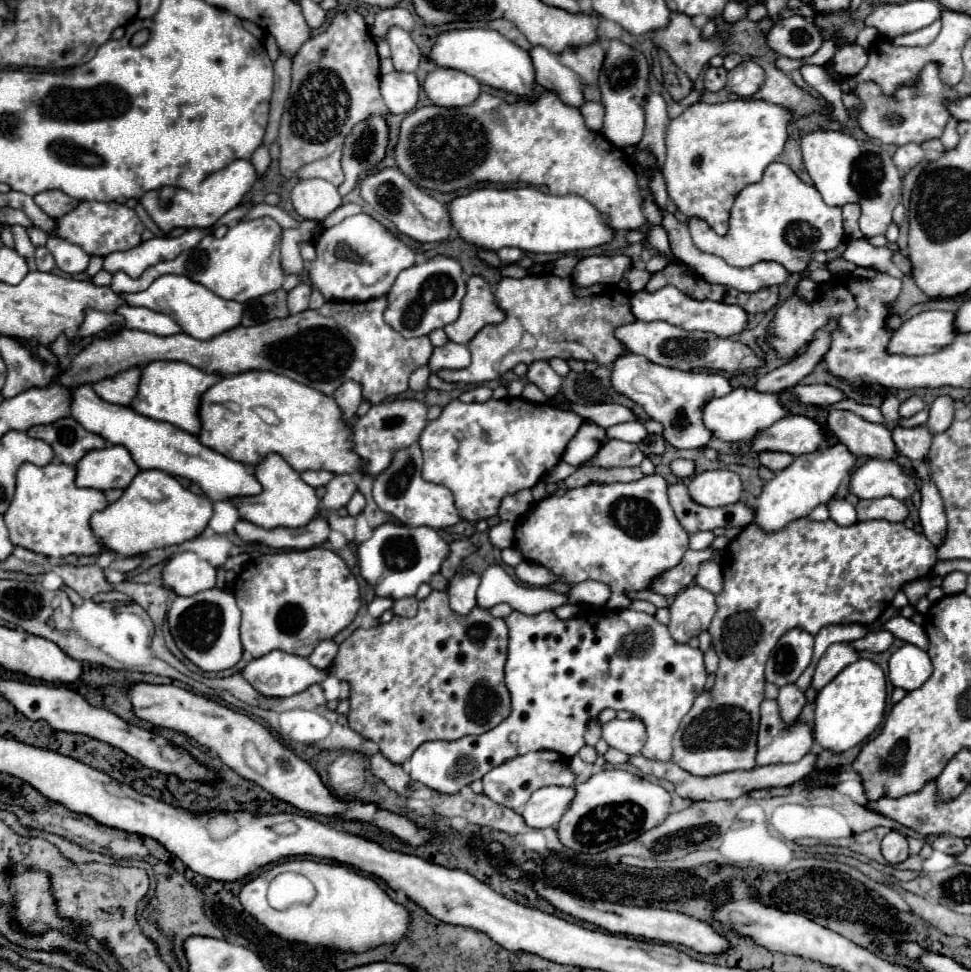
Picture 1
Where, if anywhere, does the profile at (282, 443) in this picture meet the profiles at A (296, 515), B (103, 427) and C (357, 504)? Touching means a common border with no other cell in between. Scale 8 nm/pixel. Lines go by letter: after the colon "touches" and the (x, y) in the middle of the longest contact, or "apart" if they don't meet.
A: touches (281, 458)
B: touches (222, 454)
C: apart

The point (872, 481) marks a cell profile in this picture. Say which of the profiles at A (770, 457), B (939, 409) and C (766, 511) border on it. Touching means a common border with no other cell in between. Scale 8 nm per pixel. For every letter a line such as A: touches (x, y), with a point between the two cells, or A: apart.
A: apart
B: apart
C: touches (846, 478)

